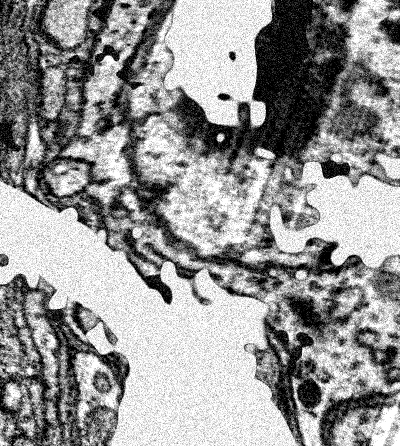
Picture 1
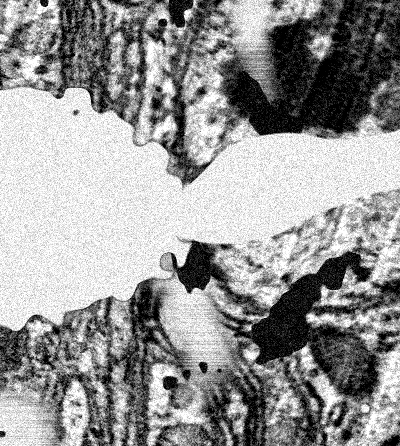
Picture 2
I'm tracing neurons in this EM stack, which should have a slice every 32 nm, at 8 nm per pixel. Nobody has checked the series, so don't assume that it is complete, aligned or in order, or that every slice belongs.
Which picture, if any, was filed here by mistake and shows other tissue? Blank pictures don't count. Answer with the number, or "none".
none

